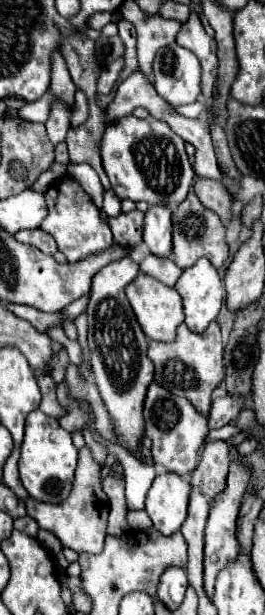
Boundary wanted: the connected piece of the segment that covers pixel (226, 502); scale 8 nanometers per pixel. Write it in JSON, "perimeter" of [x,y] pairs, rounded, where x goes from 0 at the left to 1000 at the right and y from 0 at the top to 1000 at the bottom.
{"perimeter":[[[872,727],[872,763],[864,763],[864,776],[857,776],[857,795],[842,802],[826,802],[826,808],[811,808],[811,815],[796,818],[796,837],[789,837],[789,850],[774,860],[774,964],[789,974],[804,974],[811,964],[811,938],[819,932],[857,922],[872,912],[887,912],[887,906],[902,902],[902,883],[887,873],[887,847],[894,847],[894,834],[909,824],[909,811],[925,805],[932,795],[932,782],[940,782],[940,763],[917,759],[902,753],[902,740],[894,733]]]}

